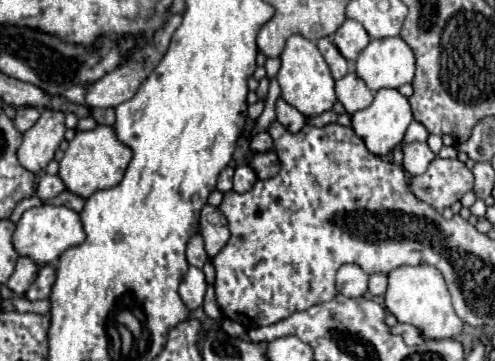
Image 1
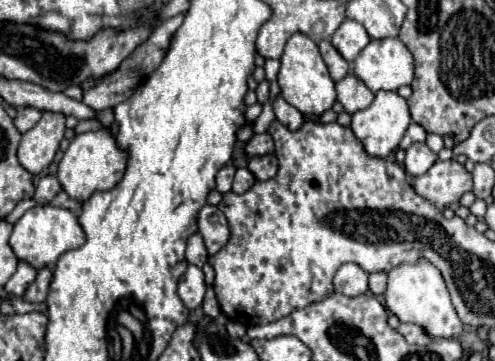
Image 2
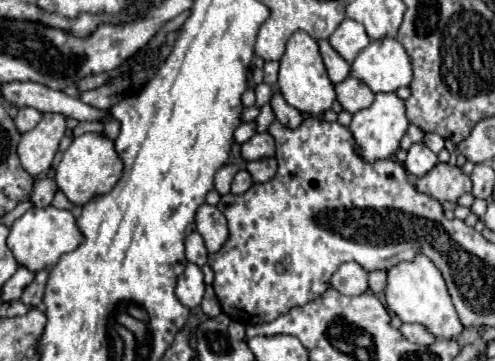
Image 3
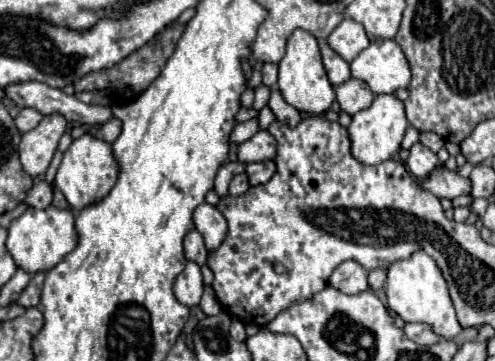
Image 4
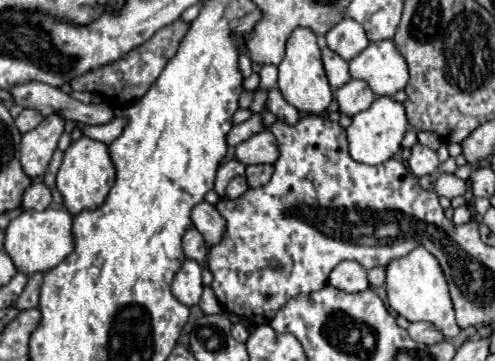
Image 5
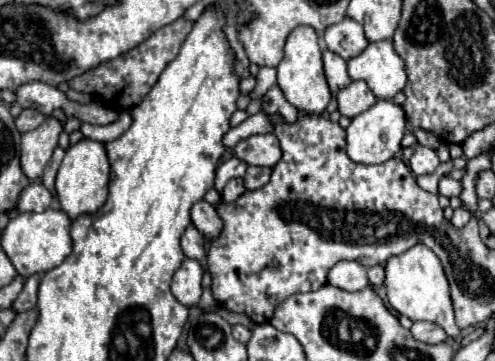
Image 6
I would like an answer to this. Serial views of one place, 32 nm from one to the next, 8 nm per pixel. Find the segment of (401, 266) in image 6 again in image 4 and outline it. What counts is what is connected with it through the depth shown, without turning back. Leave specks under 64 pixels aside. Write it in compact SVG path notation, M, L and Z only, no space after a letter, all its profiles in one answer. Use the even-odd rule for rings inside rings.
M416 250L410 258L396 260L388 266L388 280L386 280L386 296L388 306L402 316L406 322L426 322L434 328L434 332L446 340L452 340L462 332L456 312L448 294L446 280L436 266L434 258L428 256L424 250Z

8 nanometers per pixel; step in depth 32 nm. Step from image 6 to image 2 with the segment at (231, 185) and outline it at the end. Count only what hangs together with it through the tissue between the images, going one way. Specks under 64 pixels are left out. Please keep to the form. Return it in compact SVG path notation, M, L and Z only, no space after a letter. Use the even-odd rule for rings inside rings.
M238 168L236 176L234 176L232 192L236 192L236 194L244 194L248 188L252 188L254 182L256 182L256 180L254 180L252 172L248 172L248 168Z

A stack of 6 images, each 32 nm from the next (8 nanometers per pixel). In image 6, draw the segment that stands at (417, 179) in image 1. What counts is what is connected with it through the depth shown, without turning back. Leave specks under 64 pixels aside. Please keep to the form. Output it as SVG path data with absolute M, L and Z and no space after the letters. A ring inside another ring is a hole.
M440 178L440 186L438 186L438 192L446 198L452 198L452 196L458 196L460 194L460 182L458 180L452 180L452 178Z

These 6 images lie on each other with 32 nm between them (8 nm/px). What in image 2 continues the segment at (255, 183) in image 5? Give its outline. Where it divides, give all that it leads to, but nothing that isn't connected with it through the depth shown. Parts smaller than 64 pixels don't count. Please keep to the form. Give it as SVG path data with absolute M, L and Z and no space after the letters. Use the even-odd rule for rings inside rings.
M274 154L258 156L258 158L252 158L248 162L248 170L254 174L256 180L264 182L264 180L270 180L272 176L276 176L276 172L278 172L278 160L276 160Z

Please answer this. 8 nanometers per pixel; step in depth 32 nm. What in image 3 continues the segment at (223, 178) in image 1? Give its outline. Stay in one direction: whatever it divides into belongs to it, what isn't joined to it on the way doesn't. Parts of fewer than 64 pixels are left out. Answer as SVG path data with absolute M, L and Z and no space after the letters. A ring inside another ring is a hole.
M226 164L218 170L216 174L216 180L214 180L214 188L220 196L228 194L230 192L230 184L232 184L232 178L236 176L236 172L240 172L240 166L238 164Z

